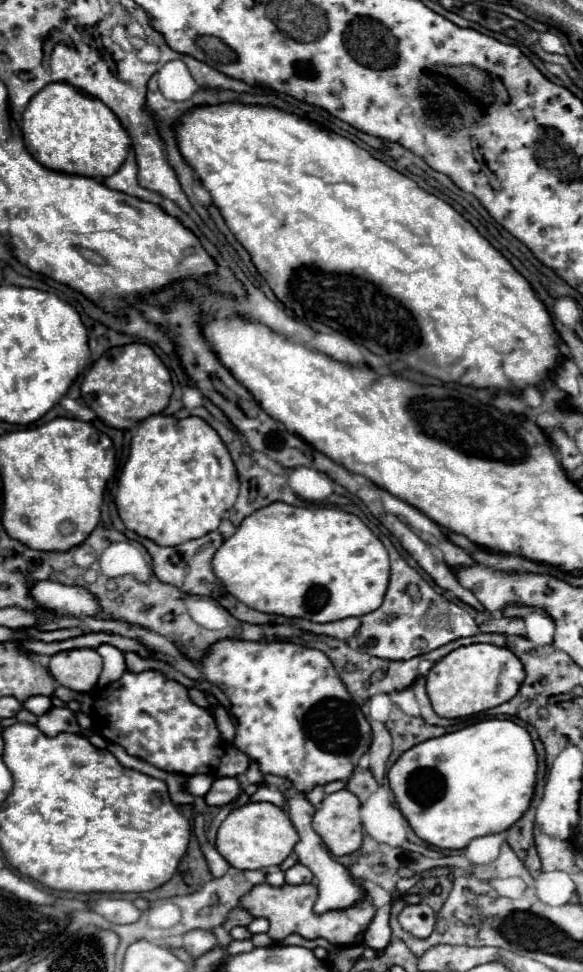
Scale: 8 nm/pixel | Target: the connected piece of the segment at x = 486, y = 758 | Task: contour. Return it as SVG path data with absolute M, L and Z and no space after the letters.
M493 718L417 744L403 752L403 756L389 768L387 778L399 810L421 840L441 850L461 850L473 838L505 832L527 812L533 798L535 772L537 754L529 732L513 720Z

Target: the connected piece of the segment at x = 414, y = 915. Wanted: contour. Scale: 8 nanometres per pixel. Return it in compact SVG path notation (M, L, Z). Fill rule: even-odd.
M409 904L399 914L399 924L417 938L427 938L435 926L435 912L427 904Z

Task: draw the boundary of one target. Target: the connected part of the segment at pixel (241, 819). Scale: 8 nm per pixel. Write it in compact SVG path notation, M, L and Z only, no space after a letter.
M251 802L231 810L231 814L223 820L217 830L215 848L233 868L261 870L269 866L279 866L293 852L297 840L297 830L283 808L269 802Z

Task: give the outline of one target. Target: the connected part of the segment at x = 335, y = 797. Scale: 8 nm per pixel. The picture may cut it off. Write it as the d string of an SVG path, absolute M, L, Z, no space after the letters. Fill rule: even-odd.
M345 788L327 794L313 816L313 830L321 836L333 856L345 856L361 846L363 828L359 820L361 802Z

